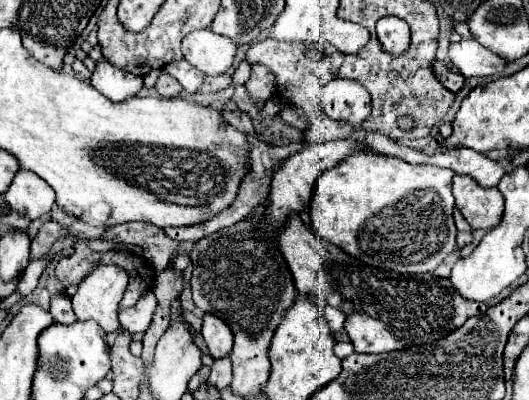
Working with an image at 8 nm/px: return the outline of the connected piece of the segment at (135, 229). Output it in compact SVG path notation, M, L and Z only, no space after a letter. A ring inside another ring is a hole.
M122 223L110 227L102 239L110 239L116 243L130 243L140 245L146 253L146 259L154 265L156 271L164 271L170 265L172 253L176 251L178 243L164 235L164 231L150 223Z

